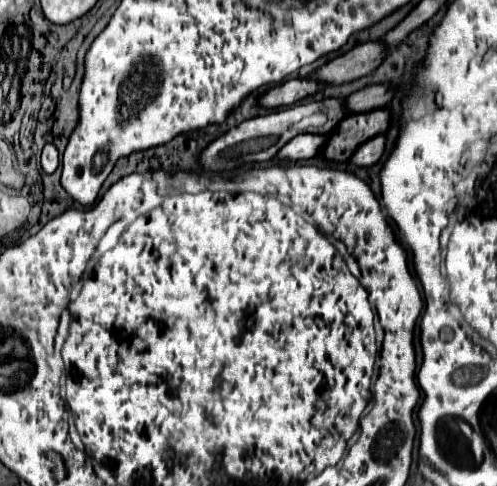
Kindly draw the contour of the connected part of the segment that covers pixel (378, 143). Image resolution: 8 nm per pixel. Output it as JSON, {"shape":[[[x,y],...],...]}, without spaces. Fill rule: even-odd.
{"shape":[[[379,135],[379,137],[373,137],[371,141],[367,141],[365,145],[361,145],[355,155],[351,157],[351,161],[355,165],[361,165],[361,167],[369,167],[369,165],[375,165],[385,153],[385,137]]]}

